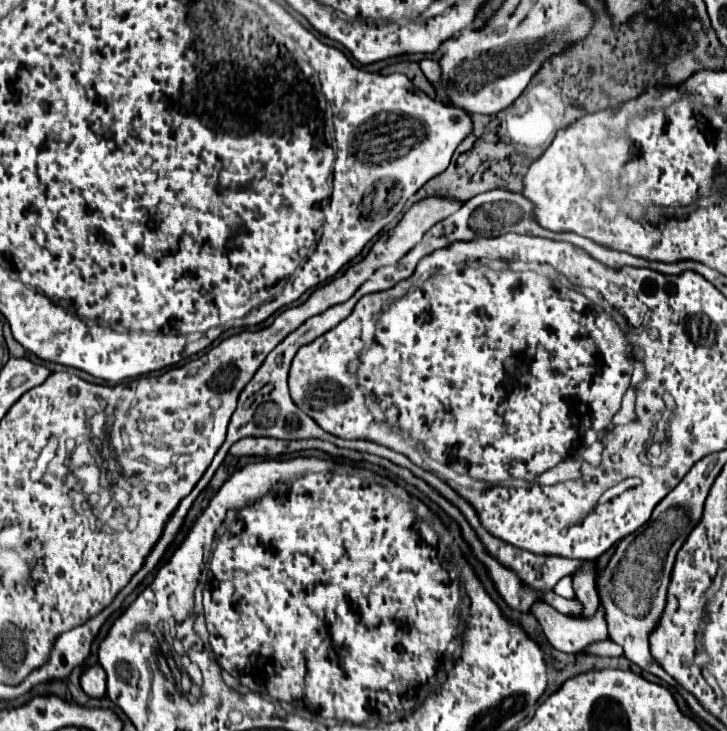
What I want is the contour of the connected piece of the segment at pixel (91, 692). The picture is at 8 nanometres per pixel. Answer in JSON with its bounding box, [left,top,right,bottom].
[80,665,106,699]

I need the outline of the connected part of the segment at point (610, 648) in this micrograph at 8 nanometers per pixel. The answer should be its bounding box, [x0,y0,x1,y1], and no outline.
[584,643,622,657]

